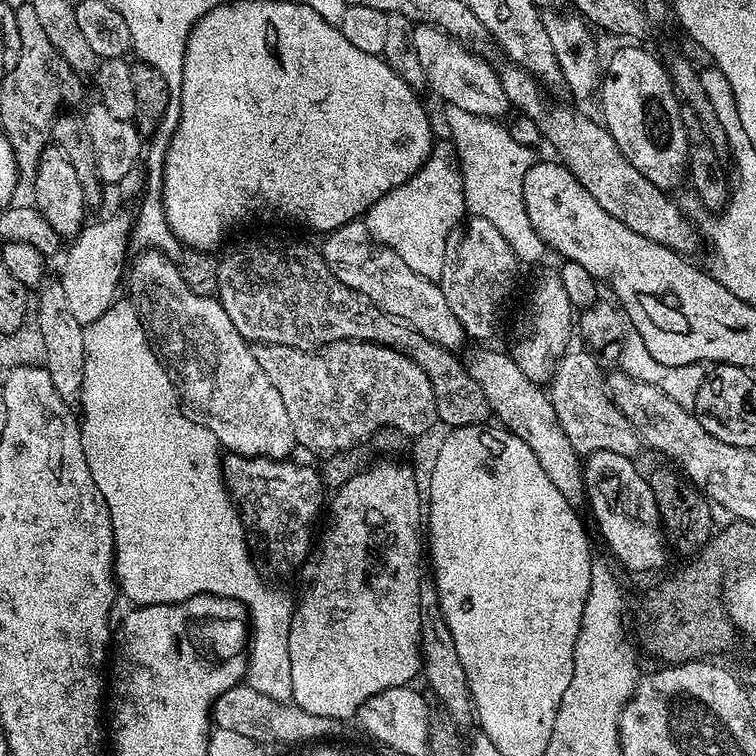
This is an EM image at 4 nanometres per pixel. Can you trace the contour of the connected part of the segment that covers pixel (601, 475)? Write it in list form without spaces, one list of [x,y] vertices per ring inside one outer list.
[[[591,453],[583,461],[586,504],[592,507],[592,516],[600,527],[601,538],[616,555],[615,563],[625,564],[632,572],[652,572],[663,566],[669,549],[648,477],[632,463],[622,454]]]

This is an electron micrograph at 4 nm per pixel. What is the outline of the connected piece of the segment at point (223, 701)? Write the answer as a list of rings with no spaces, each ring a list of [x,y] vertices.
[[[239,684],[224,691],[212,706],[213,725],[216,728],[236,730],[240,734],[248,736],[276,736],[284,740],[296,740],[296,738],[308,738],[334,734],[341,731],[341,723],[330,718],[322,718],[321,715],[310,714],[302,710],[296,704],[287,701],[278,701],[270,698],[249,687],[247,684]]]

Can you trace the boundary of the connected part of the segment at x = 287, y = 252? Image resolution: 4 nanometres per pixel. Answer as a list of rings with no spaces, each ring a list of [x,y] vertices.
[[[260,236],[257,240],[244,240],[241,244],[236,244],[229,250],[225,256],[219,257],[220,265],[218,266],[218,286],[214,290],[218,297],[220,305],[226,310],[226,314],[230,318],[230,322],[234,322],[234,330],[238,330],[238,334],[242,334],[242,338],[257,344],[277,344],[278,346],[290,346],[297,348],[303,352],[314,352],[318,348],[323,348],[326,344],[334,342],[342,342],[343,340],[365,340],[371,344],[384,344],[388,348],[398,350],[402,354],[406,354],[414,362],[418,362],[418,366],[422,366],[422,370],[426,370],[426,378],[430,378],[430,386],[434,386],[434,406],[436,407],[436,418],[441,425],[445,424],[445,429],[451,430],[461,428],[462,426],[470,426],[471,424],[484,424],[484,412],[486,416],[486,401],[484,399],[484,391],[482,386],[478,386],[478,382],[474,382],[474,378],[468,372],[465,361],[459,360],[455,351],[438,346],[434,342],[430,342],[430,338],[426,338],[414,326],[407,324],[402,318],[394,318],[394,314],[386,314],[386,310],[382,310],[378,306],[374,306],[374,302],[370,302],[370,298],[366,298],[366,294],[358,294],[358,290],[350,290],[350,286],[346,286],[342,282],[338,282],[338,278],[334,278],[334,274],[326,266],[323,255],[319,251],[316,252],[308,244],[303,244],[300,240],[283,240],[280,236]]]

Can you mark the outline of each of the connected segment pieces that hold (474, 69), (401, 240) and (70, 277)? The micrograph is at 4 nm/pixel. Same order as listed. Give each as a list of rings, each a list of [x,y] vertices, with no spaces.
[[[432,24],[415,25],[413,42],[425,71],[427,87],[433,88],[445,100],[445,105],[489,118],[504,118],[510,112],[508,95],[500,81],[499,71],[495,67],[491,68],[476,53],[479,51],[473,50],[467,44],[461,44],[453,36],[447,36],[444,29],[436,28]]]
[[[443,139],[433,143],[432,155],[413,176],[378,198],[366,213],[368,233],[377,244],[393,248],[410,270],[435,281],[442,274],[448,236],[466,216],[460,159],[451,139]]]
[[[122,206],[108,218],[85,225],[71,243],[73,246],[64,260],[60,283],[74,318],[82,325],[92,324],[115,303],[116,290],[119,282],[121,285],[128,262],[126,250],[130,248],[133,219],[133,209]]]

